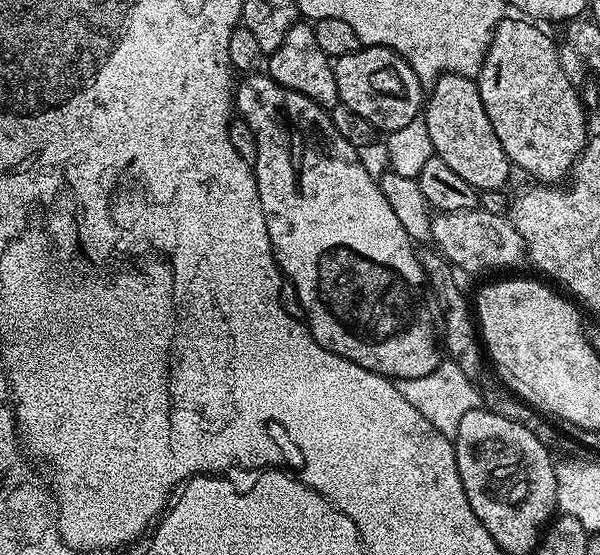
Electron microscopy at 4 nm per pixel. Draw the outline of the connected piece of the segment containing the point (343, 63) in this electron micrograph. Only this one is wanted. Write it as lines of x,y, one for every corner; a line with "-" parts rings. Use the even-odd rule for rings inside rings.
361,46
354,53
346,53
342,58
335,60
334,81
338,81
338,97
341,103
345,103
358,117
366,117
366,121
374,124
377,132
387,133
397,131
406,125
410,125
415,119
421,118
422,108
426,103
426,87
414,69
408,64
408,60
402,58
396,51
389,47

